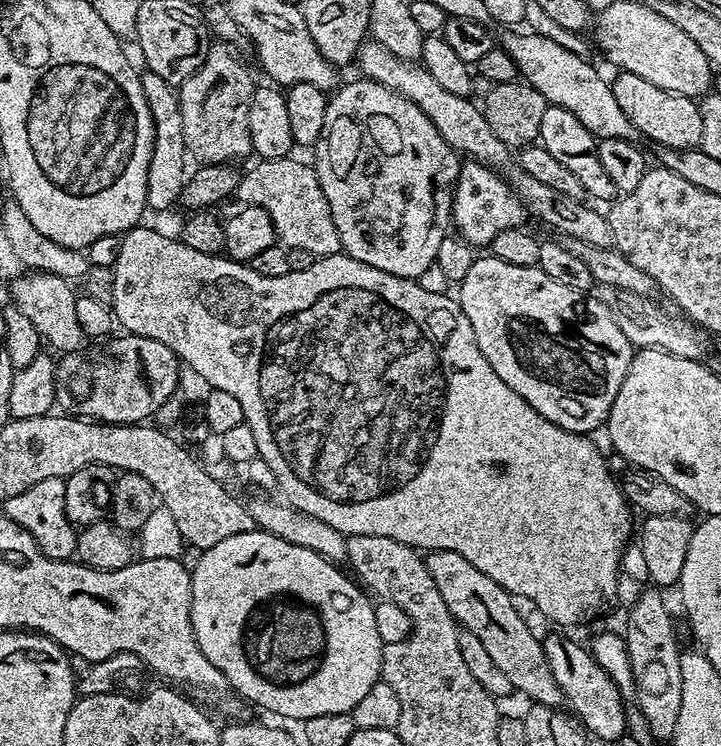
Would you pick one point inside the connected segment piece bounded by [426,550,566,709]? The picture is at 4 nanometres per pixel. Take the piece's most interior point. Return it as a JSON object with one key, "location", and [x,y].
{"location":[476,603]}

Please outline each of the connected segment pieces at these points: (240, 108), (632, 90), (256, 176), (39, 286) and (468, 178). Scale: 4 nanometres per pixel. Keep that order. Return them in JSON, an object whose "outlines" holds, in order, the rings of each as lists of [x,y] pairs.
{"outlines":[[[[223,42],[213,43],[213,48],[209,47],[207,51],[203,53],[202,59],[200,61],[200,65],[198,66],[198,70],[192,74],[190,78],[186,78],[184,83],[179,85],[178,92],[180,92],[180,103],[178,103],[178,109],[182,114],[182,136],[181,138],[184,140],[184,146],[187,152],[187,155],[197,161],[195,162],[197,165],[203,166],[205,164],[232,164],[233,162],[237,162],[236,160],[244,160],[247,156],[251,157],[253,155],[252,151],[252,143],[250,142],[250,126],[248,123],[250,122],[250,102],[252,101],[252,94],[254,91],[254,83],[252,84],[252,76],[248,73],[248,68],[243,64],[242,61],[239,60],[238,57],[235,56],[233,49],[229,47],[229,45]]],[[[617,71],[616,80],[611,81],[614,90],[614,99],[618,101],[618,106],[622,106],[622,114],[630,118],[630,122],[640,131],[641,137],[646,141],[652,140],[653,145],[661,144],[667,148],[694,148],[699,145],[702,136],[702,114],[700,105],[693,97],[674,94],[670,90],[662,90],[662,86],[653,86],[646,82],[646,78],[638,78],[638,74]]],[[[292,159],[256,162],[248,173],[245,171],[241,175],[235,199],[240,199],[241,205],[257,204],[259,208],[265,208],[274,222],[277,241],[283,247],[308,250],[315,258],[337,255],[341,251],[338,226],[334,226],[315,167]]],[[[39,270],[29,271],[27,274],[21,274],[11,281],[12,300],[11,303],[30,322],[34,322],[34,330],[38,330],[41,341],[52,348],[57,348],[57,353],[78,352],[85,346],[86,337],[82,326],[78,326],[78,317],[74,314],[74,306],[78,295],[77,289],[68,280],[55,276],[51,272]]],[[[465,159],[452,189],[451,227],[455,235],[473,246],[491,245],[494,234],[498,234],[501,228],[518,228],[525,223],[526,209],[516,195],[516,189],[496,171],[495,167],[480,164],[477,160]]]]}

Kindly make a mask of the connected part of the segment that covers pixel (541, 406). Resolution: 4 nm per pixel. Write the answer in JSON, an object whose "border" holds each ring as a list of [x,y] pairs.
{"border":[[[491,254],[481,255],[477,258],[474,266],[470,266],[470,274],[466,274],[466,278],[459,281],[458,288],[460,288],[458,303],[460,309],[466,314],[470,326],[474,326],[474,338],[478,338],[478,350],[482,350],[482,354],[486,354],[486,362],[490,362],[490,366],[494,366],[494,374],[498,374],[498,378],[502,378],[502,382],[506,382],[506,386],[510,386],[510,390],[514,390],[514,394],[518,394],[530,407],[538,410],[538,414],[542,414],[542,418],[554,422],[554,426],[562,426],[562,430],[592,434],[599,424],[601,427],[607,421],[610,406],[614,406],[614,398],[618,398],[622,378],[626,378],[626,370],[630,370],[634,345],[621,330],[619,319],[614,312],[611,312],[602,301],[595,300],[595,295],[570,290],[570,286],[562,286],[562,282],[554,282],[554,278],[547,276],[538,266],[535,268],[510,266],[510,262],[502,262]]]}

